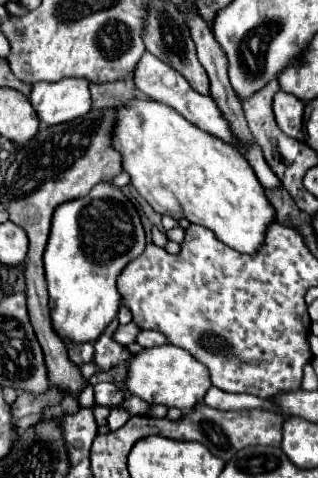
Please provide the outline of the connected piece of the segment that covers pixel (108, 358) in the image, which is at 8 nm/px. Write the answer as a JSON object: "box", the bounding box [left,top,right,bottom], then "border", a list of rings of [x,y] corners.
{"box":[94,320,132,370],"border":[[[114,320],[114,322],[106,328],[106,332],[96,340],[96,344],[94,344],[94,348],[96,348],[96,360],[94,360],[94,362],[96,362],[96,366],[102,368],[102,370],[108,370],[108,368],[114,366],[114,364],[126,362],[126,360],[132,356],[124,346],[116,346],[116,342],[112,340],[112,334],[114,334],[116,326],[118,326],[118,320]]]}

